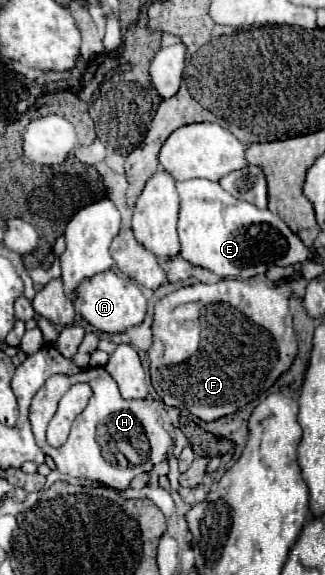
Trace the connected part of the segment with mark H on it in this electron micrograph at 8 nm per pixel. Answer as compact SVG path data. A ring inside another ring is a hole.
M87 368L73 376L51 376L33 398L29 420L37 446L55 460L61 474L93 480L115 490L125 490L135 476L149 472L155 464L167 460L173 448L173 440L163 428L163 404L153 398L125 400L119 392L117 382L105 368ZM77 382L87 382L91 386L91 400L87 408L75 418L67 442L61 448L51 448L45 442L45 428L53 418L65 390Z

